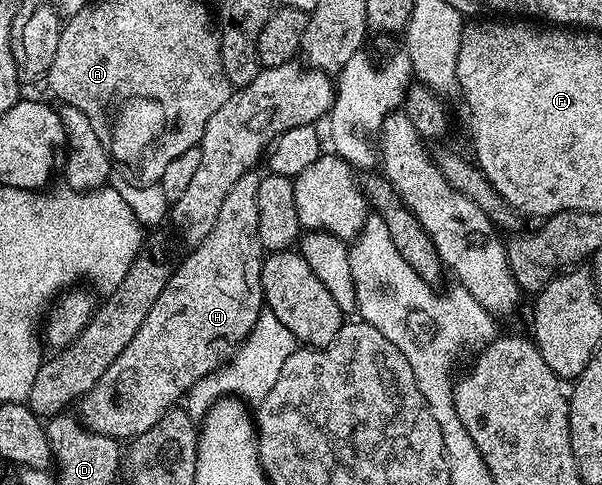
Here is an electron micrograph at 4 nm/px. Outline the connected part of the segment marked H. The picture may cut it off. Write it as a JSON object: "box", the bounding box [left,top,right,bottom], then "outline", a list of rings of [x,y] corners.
{"box":[77,169,265,441],"outline":[[[255,169],[245,172],[241,181],[237,181],[237,185],[233,185],[233,189],[229,189],[225,201],[221,201],[221,213],[217,213],[217,221],[213,221],[213,229],[209,229],[209,233],[204,239],[188,250],[191,252],[180,261],[179,268],[176,266],[172,270],[170,281],[165,285],[165,289],[161,289],[161,297],[157,297],[157,301],[153,301],[153,309],[149,309],[145,321],[141,321],[141,329],[137,329],[137,333],[133,333],[133,341],[129,341],[129,345],[125,345],[121,357],[117,357],[117,361],[113,361],[113,365],[109,365],[109,369],[105,369],[101,381],[97,381],[97,385],[93,385],[93,389],[89,389],[89,393],[78,400],[77,418],[83,426],[88,427],[93,433],[101,433],[110,439],[130,441],[141,433],[145,433],[145,429],[153,429],[153,425],[157,425],[157,421],[161,421],[164,415],[176,406],[176,396],[179,391],[187,387],[192,379],[196,379],[205,371],[211,370],[211,367],[219,363],[221,359],[238,350],[249,337],[253,327],[257,325],[259,315],[265,310],[263,286],[261,285],[261,269],[263,268],[265,252],[257,233],[257,189],[261,175],[260,172],[257,172],[258,170]]]}

